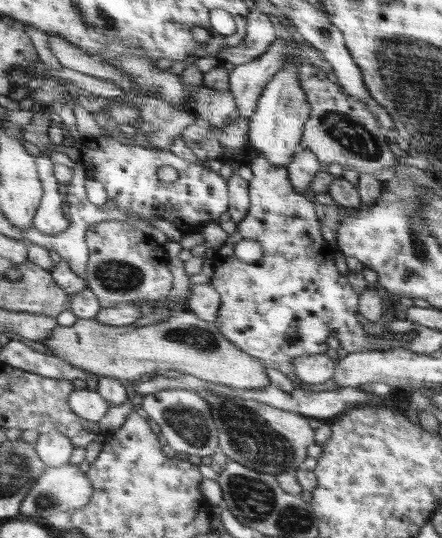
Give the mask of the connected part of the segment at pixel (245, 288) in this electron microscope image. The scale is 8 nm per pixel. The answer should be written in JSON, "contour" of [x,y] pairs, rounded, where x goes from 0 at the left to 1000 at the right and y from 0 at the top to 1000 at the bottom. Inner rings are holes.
{"contour":[[[590,284],[581,286],[581,294],[577,294],[572,297],[570,305],[563,310],[568,312],[568,316],[572,320],[572,333],[568,333],[563,336],[563,346],[568,351],[568,385],[563,387],[561,398],[554,400],[554,405],[543,414],[538,414],[536,431],[532,433],[532,437],[518,439],[518,442],[493,463],[486,465],[491,480],[486,483],[482,483],[484,511],[480,513],[475,526],[484,532],[482,535],[486,535],[486,543],[491,543],[491,546],[495,546],[495,550],[498,550],[498,571],[493,576],[493,589],[486,593],[486,599],[484,599],[491,604],[491,610],[495,610],[498,615],[518,632],[523,632],[527,639],[536,641],[541,647],[545,647],[554,654],[563,656],[563,662],[577,662],[586,667],[593,667],[597,671],[597,677],[604,680],[606,686],[633,688],[640,695],[647,695],[654,701],[654,706],[665,714],[665,721],[667,723],[681,723],[681,725],[686,725],[686,723],[679,721],[676,714],[679,712],[695,712],[695,710],[683,710],[683,706],[679,703],[670,701],[670,693],[663,691],[663,686],[661,686],[661,669],[670,667],[674,662],[699,662],[699,660],[715,660],[717,656],[735,656],[735,651],[740,651],[740,628],[744,628],[744,621],[749,621],[749,617],[758,617],[758,621],[762,621],[762,628],[767,630],[767,636],[769,636],[769,645],[778,647],[790,656],[821,654],[821,652],[839,654],[839,652],[848,652],[848,651],[876,652],[876,651],[887,651],[894,647],[923,647],[923,641],[930,638],[930,628],[939,621],[934,615],[921,617],[916,621],[907,621],[907,619],[891,621],[876,612],[876,615],[869,623],[830,625],[830,621],[826,621],[826,613],[821,613],[821,610],[817,610],[817,602],[812,602],[812,595],[808,595],[808,572],[814,572],[814,569],[808,569],[808,546],[803,546],[805,539],[794,535],[794,528],[785,528],[785,517],[771,517],[771,509],[767,509],[767,506],[762,506],[762,498],[758,498],[758,491],[753,491],[753,487],[749,487],[749,480],[744,480],[744,472],[740,472],[740,468],[717,468],[717,465],[731,465],[731,461],[735,461],[735,457],[740,457],[740,450],[735,450],[735,446],[731,446],[731,439],[726,439],[726,428],[722,428],[722,424],[726,424],[726,416],[722,416],[722,409],[717,409],[719,401],[713,401],[713,392],[715,392],[713,379],[704,379],[704,375],[695,375],[695,366],[676,364],[676,361],[667,361],[667,357],[663,357],[663,342],[661,342],[661,336],[656,335],[656,327],[652,325],[649,310],[645,310],[645,307],[636,307],[636,310],[613,307],[613,303],[609,303],[606,294],[600,292],[600,288],[590,288]],[[554,444],[579,446],[593,457],[593,468],[595,470],[590,474],[590,480],[586,483],[581,483],[581,487],[572,487],[572,491],[554,491],[552,487],[545,487],[545,483],[536,483],[536,480],[532,480],[532,472],[527,472],[532,454],[536,454],[536,450],[541,450],[541,446],[554,446]]]}

